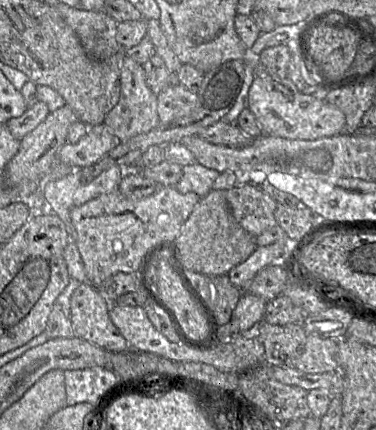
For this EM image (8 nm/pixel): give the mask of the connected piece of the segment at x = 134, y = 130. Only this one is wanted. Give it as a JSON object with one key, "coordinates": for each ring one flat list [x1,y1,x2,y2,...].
{"coordinates":[[125,55,121,67,119,101,106,115,104,124,114,134,116,142,119,142,149,132,159,123,157,95,147,84,144,68,131,57]]}

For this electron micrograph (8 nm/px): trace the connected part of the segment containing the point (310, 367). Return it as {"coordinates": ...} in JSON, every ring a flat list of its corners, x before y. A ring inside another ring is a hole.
{"coordinates":[[308,335,302,354,294,362,294,368,306,373,322,374,338,370,338,340]]}

